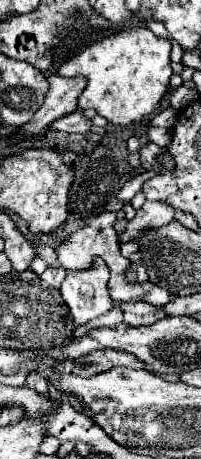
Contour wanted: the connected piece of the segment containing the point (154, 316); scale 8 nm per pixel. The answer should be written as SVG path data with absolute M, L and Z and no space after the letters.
M122 302L122 312L124 312L124 322L130 326L136 326L136 322L154 324L154 322L166 318L166 314L160 308L148 304L148 302L134 302L134 304Z

